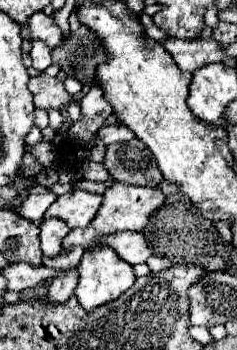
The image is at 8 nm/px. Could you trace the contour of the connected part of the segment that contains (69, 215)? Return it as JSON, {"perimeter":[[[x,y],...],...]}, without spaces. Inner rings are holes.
{"perimeter":[[[74,190],[70,194],[58,196],[58,200],[46,210],[44,218],[60,218],[70,228],[86,228],[98,212],[100,204],[102,196],[90,194],[86,190]]]}

